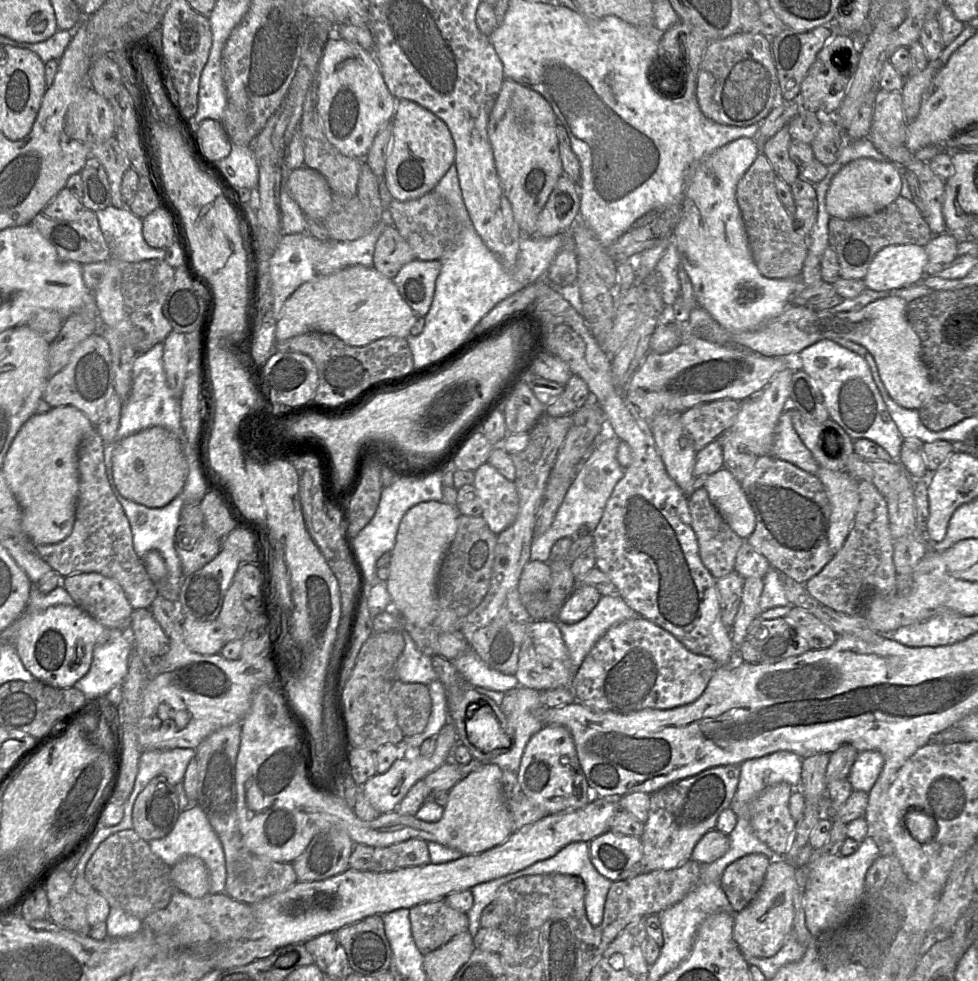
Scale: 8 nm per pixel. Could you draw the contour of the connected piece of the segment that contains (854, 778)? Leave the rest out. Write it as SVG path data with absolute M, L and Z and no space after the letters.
M875 750L860 752L850 769L849 781L854 791L868 793L876 783L884 766L883 755Z

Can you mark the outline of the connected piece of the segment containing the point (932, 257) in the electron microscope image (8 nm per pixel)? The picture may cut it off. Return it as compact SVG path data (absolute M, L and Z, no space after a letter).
M948 231L933 235L924 246L927 254L925 274L935 276L957 257L957 239Z

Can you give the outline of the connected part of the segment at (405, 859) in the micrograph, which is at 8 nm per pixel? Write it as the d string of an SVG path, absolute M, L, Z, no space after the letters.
M419 838L386 846L374 847L369 871L388 872L430 863L427 841Z

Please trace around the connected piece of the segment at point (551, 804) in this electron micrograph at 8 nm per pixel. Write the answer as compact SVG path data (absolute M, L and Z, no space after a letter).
M545 725L531 737L525 747L517 777L523 792L548 814L583 808L596 795L580 765L573 737L561 725Z

